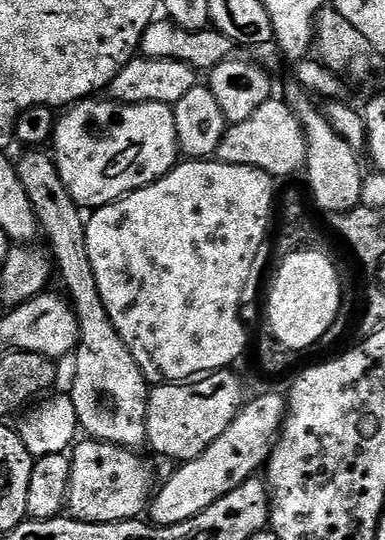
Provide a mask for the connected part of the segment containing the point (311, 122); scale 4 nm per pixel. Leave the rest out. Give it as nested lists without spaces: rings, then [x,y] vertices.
[[[310,98],[299,99],[293,103],[293,110],[299,116],[303,135],[307,139],[307,162],[305,176],[311,186],[310,202],[327,211],[328,216],[339,215],[342,211],[351,211],[362,204],[361,189],[365,171],[359,168],[360,156],[336,133],[318,106],[310,103]]]

